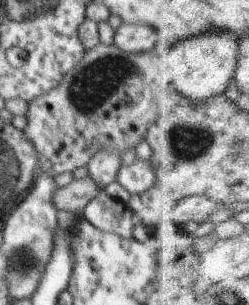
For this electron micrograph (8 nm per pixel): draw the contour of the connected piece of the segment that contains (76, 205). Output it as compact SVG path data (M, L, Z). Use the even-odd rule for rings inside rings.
M86 176L83 179L73 179L68 185L59 188L54 197L52 205L57 211L80 211L94 199L101 189L94 183L94 179Z

